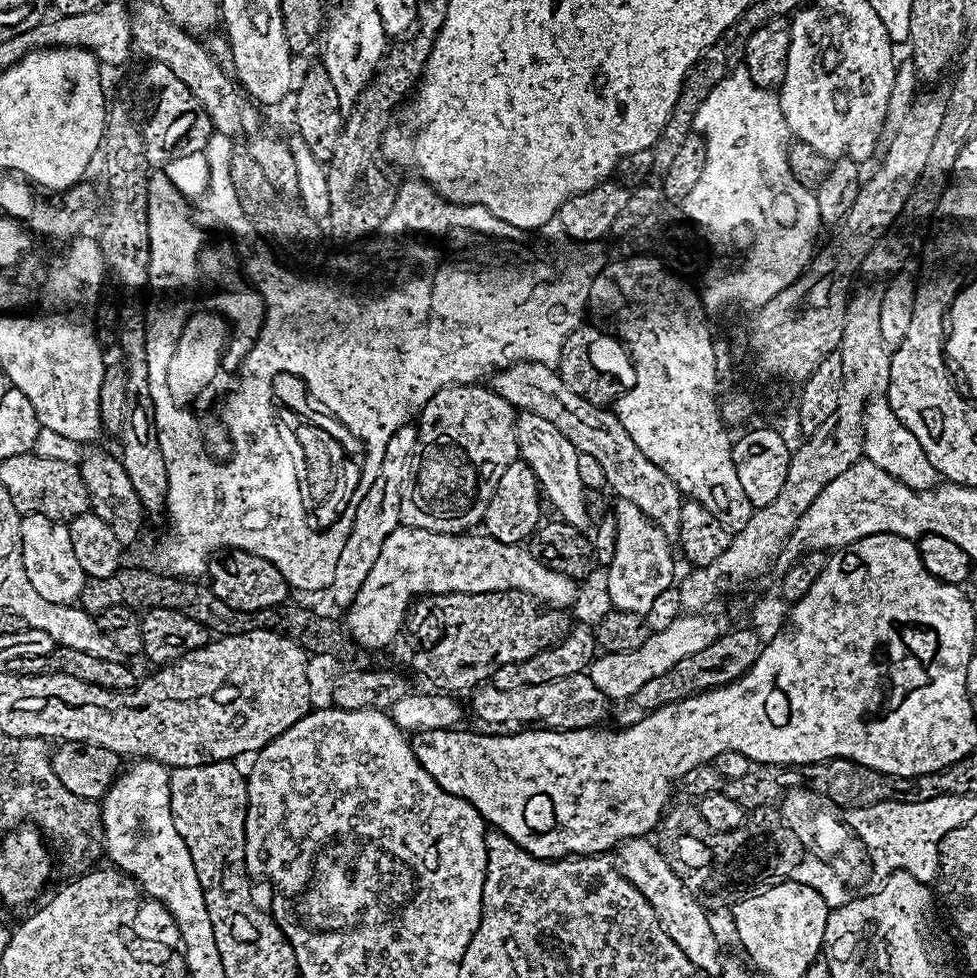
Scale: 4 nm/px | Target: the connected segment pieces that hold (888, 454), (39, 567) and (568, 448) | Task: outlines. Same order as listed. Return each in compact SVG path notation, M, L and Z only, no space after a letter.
M887 395L871 396L865 402L862 409L860 445L864 451L863 459L874 462L878 470L886 470L890 478L896 478L898 482L902 482L902 486L910 490L930 492L941 483L942 477L934 462L926 458L926 450L922 450L918 438L914 438L914 434L910 434L910 430L902 426L902 422L890 406Z
M42 514L21 515L20 545L26 578L46 602L75 605L76 599L84 592L86 577L78 558L74 558L74 548L70 546L68 527L59 520L51 520Z
M521 411L516 417L516 451L519 459L527 462L530 470L534 470L543 499L547 503L549 500L556 511L553 513L565 524L588 524L590 519L584 501L586 489L582 478L578 478L578 452L570 438L566 438L566 434L562 434L562 430L558 430L552 422L546 422L546 418Z

